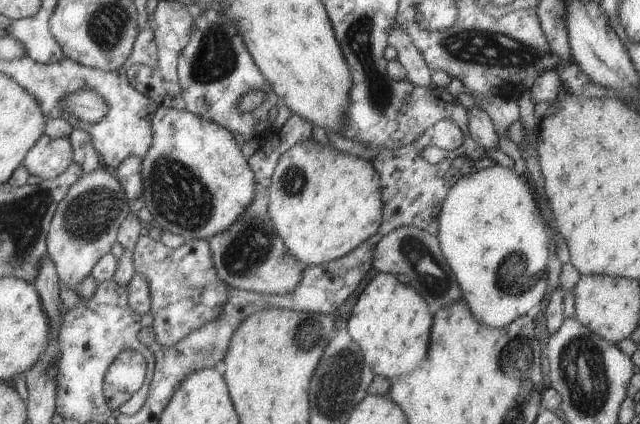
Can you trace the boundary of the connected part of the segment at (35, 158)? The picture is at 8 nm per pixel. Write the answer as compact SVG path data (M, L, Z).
M44 133L23 160L29 174L42 180L59 177L73 162L72 145L69 138L50 138Z

